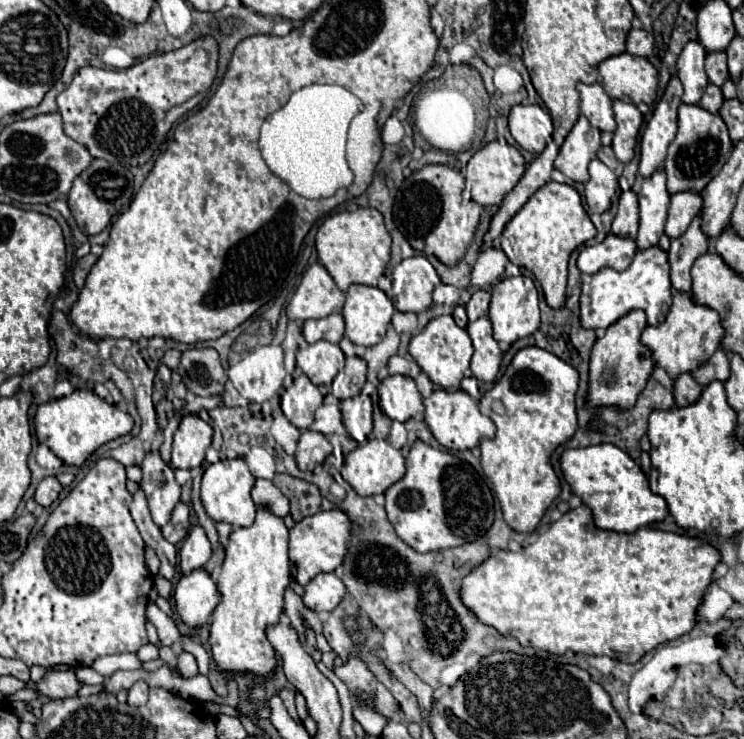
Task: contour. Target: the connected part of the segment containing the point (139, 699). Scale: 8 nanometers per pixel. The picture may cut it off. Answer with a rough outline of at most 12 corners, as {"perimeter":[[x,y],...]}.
{"perimeter":[[138,680],[128,690],[128,704],[142,706],[148,700],[148,684]]}

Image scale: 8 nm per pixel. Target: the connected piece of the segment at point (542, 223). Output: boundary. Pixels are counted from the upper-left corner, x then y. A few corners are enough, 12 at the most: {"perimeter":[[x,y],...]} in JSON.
{"perimeter":[[546,182],[502,234],[546,304],[566,300],[568,258],[596,236],[572,186]]}

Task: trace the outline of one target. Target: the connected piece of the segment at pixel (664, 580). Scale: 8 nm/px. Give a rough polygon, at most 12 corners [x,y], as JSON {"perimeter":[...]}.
{"perimeter":[[568,510],[460,582],[478,622],[634,664],[696,624],[718,550]]}

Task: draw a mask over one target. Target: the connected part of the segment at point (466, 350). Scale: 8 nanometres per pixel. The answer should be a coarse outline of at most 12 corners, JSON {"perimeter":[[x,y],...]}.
{"perimeter":[[438,316],[408,352],[434,384],[458,388],[472,340]]}

